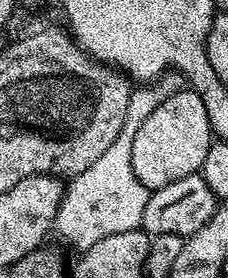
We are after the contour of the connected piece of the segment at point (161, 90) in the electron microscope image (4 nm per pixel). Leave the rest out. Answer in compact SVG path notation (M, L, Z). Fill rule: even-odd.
M167 71L149 87L135 88L128 99L128 115L124 115L124 127L120 127L120 135L116 135L108 151L104 151L104 155L100 155L100 159L96 159L88 171L65 186L52 229L68 244L75 245L75 250L87 249L108 235L120 235L120 231L132 231L141 226L151 190L146 189L140 179L136 179L136 171L132 167L132 143L144 119L148 119L148 115L152 115L152 111L156 111L164 99L187 88L187 85L188 79L182 73Z

